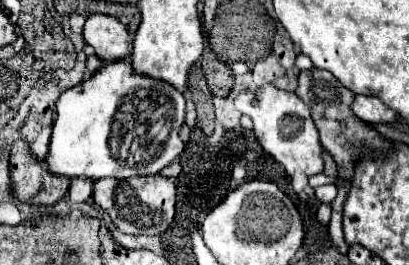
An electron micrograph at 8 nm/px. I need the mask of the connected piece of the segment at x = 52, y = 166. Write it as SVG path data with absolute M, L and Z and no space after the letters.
M124 60L112 62L100 68L94 76L84 80L80 86L74 86L60 94L56 100L56 118L52 126L52 138L46 154L46 170L56 176L66 178L92 178L100 180L106 176L124 180L128 174L146 176L158 174L170 162L174 162L184 144L178 138L178 130L184 124L184 96L174 90L166 82L150 80L144 76L136 76L132 66Z

